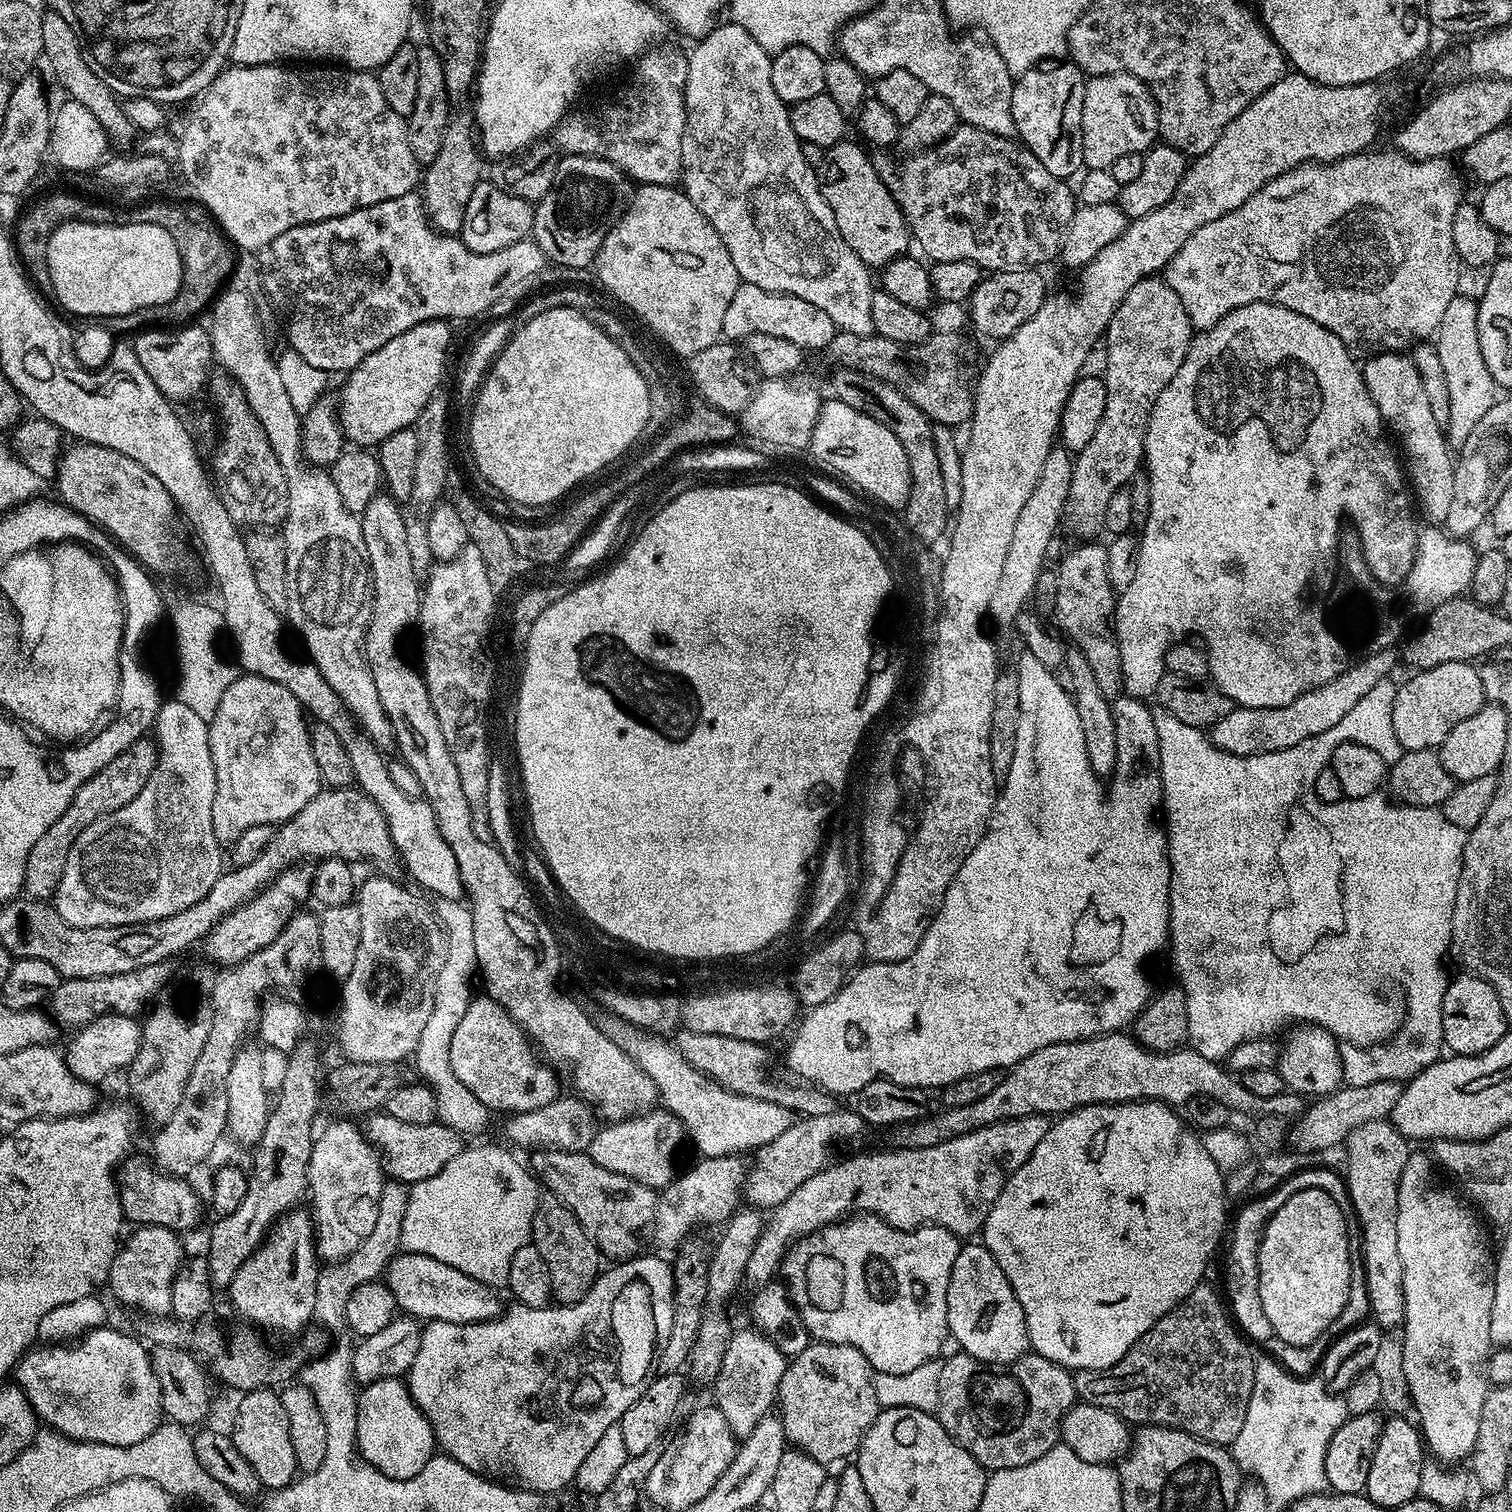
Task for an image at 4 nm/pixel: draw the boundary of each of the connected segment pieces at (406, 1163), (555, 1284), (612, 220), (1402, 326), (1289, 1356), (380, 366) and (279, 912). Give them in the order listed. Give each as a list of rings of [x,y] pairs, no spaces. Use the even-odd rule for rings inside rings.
[[[372,1114],[367,1120],[366,1135],[376,1145],[385,1173],[405,1186],[434,1178],[434,1174],[438,1174],[446,1162],[458,1158],[466,1146],[465,1137],[443,1122],[414,1126],[414,1122],[398,1122],[398,1118],[387,1114]]]
[[[541,1195],[538,1210],[534,1210],[530,1242],[546,1261],[546,1270],[550,1270],[552,1295],[560,1304],[576,1304],[592,1289],[602,1271],[602,1253],[588,1237],[576,1215],[557,1196]]]
[[[565,155],[557,163],[554,182],[550,190],[535,205],[532,214],[531,239],[543,250],[545,257],[564,268],[584,268],[595,261],[598,250],[606,238],[609,227],[616,223],[624,214],[630,203],[629,177],[622,169],[614,166],[614,162],[604,160],[600,156]]]
[[[1369,150],[1334,160],[1331,164],[1302,164],[1299,168],[1290,170],[1278,178],[1274,178],[1265,188],[1258,190],[1238,210],[1230,214],[1222,214],[1222,218],[1214,218],[1214,222],[1206,222],[1206,226],[1194,230],[1182,250],[1170,258],[1164,267],[1162,279],[1182,298],[1182,306],[1186,306],[1186,314],[1190,318],[1193,329],[1203,330],[1212,328],[1230,310],[1238,306],[1246,306],[1254,302],[1266,302],[1286,306],[1286,310],[1294,310],[1310,322],[1318,322],[1318,326],[1326,326],[1330,334],[1334,334],[1348,347],[1349,352],[1356,358],[1378,356],[1381,352],[1400,352],[1435,337],[1438,326],[1442,322],[1442,314],[1446,306],[1461,291],[1460,271],[1462,265],[1454,250],[1454,214],[1462,203],[1460,196],[1460,180],[1456,177],[1456,168],[1451,159],[1442,160],[1411,160],[1403,152],[1389,150],[1376,152]]]
[[[1328,1166],[1315,1168],[1307,1168],[1304,1171],[1298,1171],[1268,1193],[1253,1195],[1249,1204],[1244,1204],[1240,1208],[1240,1213],[1236,1216],[1236,1221],[1231,1221],[1230,1235],[1226,1240],[1226,1248],[1228,1244],[1228,1257],[1224,1260],[1224,1288],[1226,1293],[1226,1303],[1230,1312],[1238,1312],[1240,1316],[1260,1316],[1262,1314],[1262,1298],[1258,1294],[1258,1250],[1260,1249],[1260,1239],[1266,1230],[1266,1226],[1270,1222],[1270,1218],[1274,1218],[1274,1214],[1278,1214],[1278,1206],[1282,1206],[1286,1202],[1286,1198],[1290,1198],[1294,1194],[1298,1194],[1298,1190],[1306,1190],[1307,1188],[1317,1188],[1318,1190],[1326,1190],[1330,1194],[1330,1198],[1334,1198],[1334,1202],[1338,1202],[1338,1210],[1342,1210],[1342,1214],[1346,1218],[1346,1242],[1350,1250],[1350,1298],[1346,1302],[1346,1306],[1342,1306],[1342,1314],[1338,1314],[1338,1318],[1334,1318],[1334,1322],[1329,1326],[1327,1332],[1318,1334],[1318,1338],[1314,1338],[1314,1342],[1310,1342],[1301,1348],[1295,1348],[1289,1344],[1283,1345],[1284,1357],[1282,1363],[1287,1372],[1291,1372],[1294,1376],[1311,1377],[1312,1372],[1321,1367],[1323,1358],[1328,1353],[1328,1347],[1342,1334],[1346,1334],[1350,1329],[1358,1327],[1369,1319],[1372,1307],[1370,1306],[1370,1294],[1366,1290],[1366,1266],[1364,1265],[1364,1255],[1362,1254],[1362,1226],[1358,1222],[1358,1214],[1354,1210],[1354,1202],[1348,1193],[1348,1186],[1343,1175],[1340,1176],[1336,1172],[1331,1172]]]
[[[427,320],[398,334],[398,338],[390,338],[386,346],[366,354],[364,361],[347,373],[338,411],[345,437],[356,443],[353,445],[379,446],[390,434],[415,425],[422,406],[441,391],[448,343],[452,340],[448,328],[449,321]]]
[[[289,866],[276,877],[272,883],[267,884],[263,890],[256,893],[253,900],[248,901],[243,908],[236,908],[228,916],[222,918],[208,932],[202,941],[202,949],[216,964],[220,966],[231,966],[240,964],[250,954],[270,946],[278,934],[290,922],[290,918],[301,911],[300,904],[306,901],[312,894],[313,869],[308,866]]]

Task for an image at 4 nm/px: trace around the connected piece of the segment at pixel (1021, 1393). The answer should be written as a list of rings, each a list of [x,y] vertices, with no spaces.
[[[1028,1354],[1019,1356],[1012,1364],[997,1366],[994,1364],[984,1364],[981,1360],[972,1363],[972,1376],[968,1376],[968,1388],[964,1388],[964,1424],[976,1424],[976,1436],[984,1436],[984,1440],[1000,1440],[1000,1436],[1016,1436],[1020,1428],[1024,1428],[1024,1420],[1028,1420],[1028,1412],[1032,1412],[1032,1396],[1028,1396]]]

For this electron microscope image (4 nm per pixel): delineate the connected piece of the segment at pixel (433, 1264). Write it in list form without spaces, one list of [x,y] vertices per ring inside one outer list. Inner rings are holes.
[[[401,1251],[393,1256],[386,1267],[386,1283],[394,1294],[397,1309],[421,1322],[442,1320],[473,1324],[483,1320],[495,1320],[502,1311],[499,1296],[501,1293],[497,1289],[478,1282],[478,1278],[470,1278],[470,1274],[462,1274],[462,1270],[454,1270],[454,1266],[446,1266],[446,1262],[438,1262],[438,1258],[430,1258],[426,1254]]]

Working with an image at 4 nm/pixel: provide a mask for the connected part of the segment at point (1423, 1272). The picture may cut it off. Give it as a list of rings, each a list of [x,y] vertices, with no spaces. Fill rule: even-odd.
[[[1416,1151],[1409,1155],[1406,1166],[1402,1170],[1402,1178],[1398,1188],[1398,1258],[1402,1258],[1402,1274],[1404,1275],[1402,1278],[1402,1290],[1404,1291],[1404,1301],[1406,1302],[1404,1323],[1402,1325],[1402,1367],[1406,1372],[1406,1380],[1409,1382],[1412,1407],[1415,1414],[1420,1415],[1418,1427],[1422,1433],[1422,1439],[1427,1451],[1431,1455],[1433,1452],[1437,1456],[1433,1456],[1437,1461],[1452,1466],[1455,1465],[1452,1464],[1455,1460],[1467,1461],[1471,1457],[1474,1444],[1478,1442],[1478,1422],[1482,1422],[1482,1406],[1486,1402],[1490,1391],[1486,1365],[1488,1357],[1494,1348],[1490,1338],[1490,1310],[1494,1306],[1494,1274],[1496,1273],[1496,1266],[1494,1263],[1494,1248],[1488,1245],[1488,1236],[1484,1233],[1483,1226],[1480,1225],[1481,1217],[1459,1195],[1456,1197],[1450,1189],[1443,1188],[1442,1185],[1435,1184],[1432,1181],[1436,1176],[1437,1169],[1434,1167],[1433,1161],[1425,1153],[1424,1156]]]

